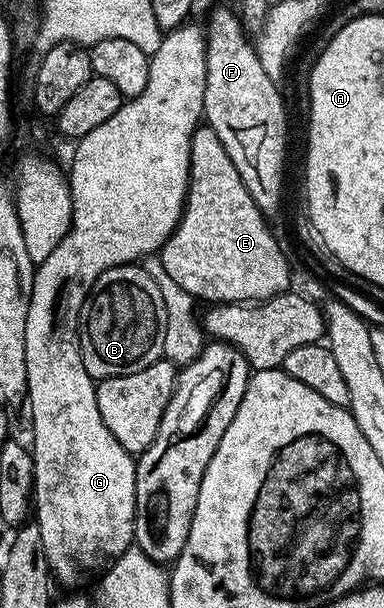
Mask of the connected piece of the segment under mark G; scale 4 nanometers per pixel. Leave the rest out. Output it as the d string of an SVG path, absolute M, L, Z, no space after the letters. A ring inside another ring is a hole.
M186 22L180 28L166 31L161 37L159 50L155 50L149 57L149 73L147 74L147 86L143 86L143 94L126 99L121 108L103 126L95 126L91 134L76 141L73 152L73 169L68 169L67 179L71 198L73 199L73 225L69 227L68 234L47 254L42 264L36 265L33 273L33 293L31 294L31 306L27 310L27 409L33 415L33 504L35 505L35 523L39 526L39 534L43 538L43 550L47 554L49 571L52 579L57 580L65 587L65 590L77 590L80 584L85 584L93 575L104 573L110 564L115 563L124 552L134 543L133 538L133 513L137 511L137 465L134 453L123 450L115 434L103 426L103 417L99 415L99 402L97 401L97 386L93 377L87 374L87 370L81 361L81 342L79 339L79 321L81 307L85 301L85 293L90 286L107 270L117 268L121 264L131 264L140 261L140 256L149 256L156 253L163 245L165 239L177 229L181 221L181 214L185 211L185 194L189 191L189 159L191 158L191 142L193 131L198 128L203 120L203 90L207 82L207 50L205 49L205 33L202 25Z

